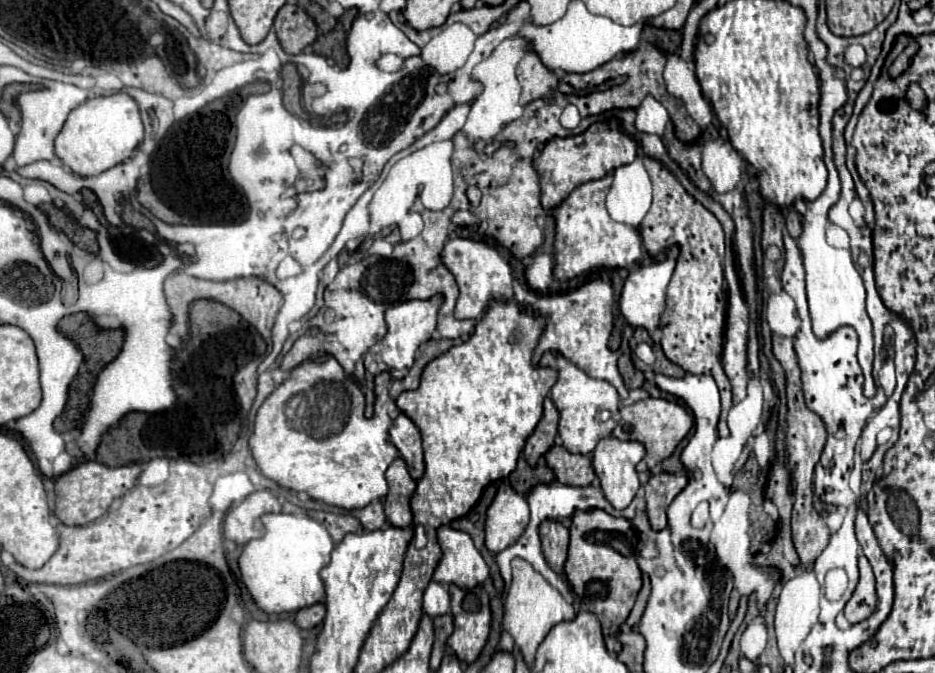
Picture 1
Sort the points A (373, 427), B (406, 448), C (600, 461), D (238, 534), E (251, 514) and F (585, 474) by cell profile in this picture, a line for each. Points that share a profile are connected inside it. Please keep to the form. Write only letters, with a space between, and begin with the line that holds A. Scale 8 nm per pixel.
A
B
C
D E
F

